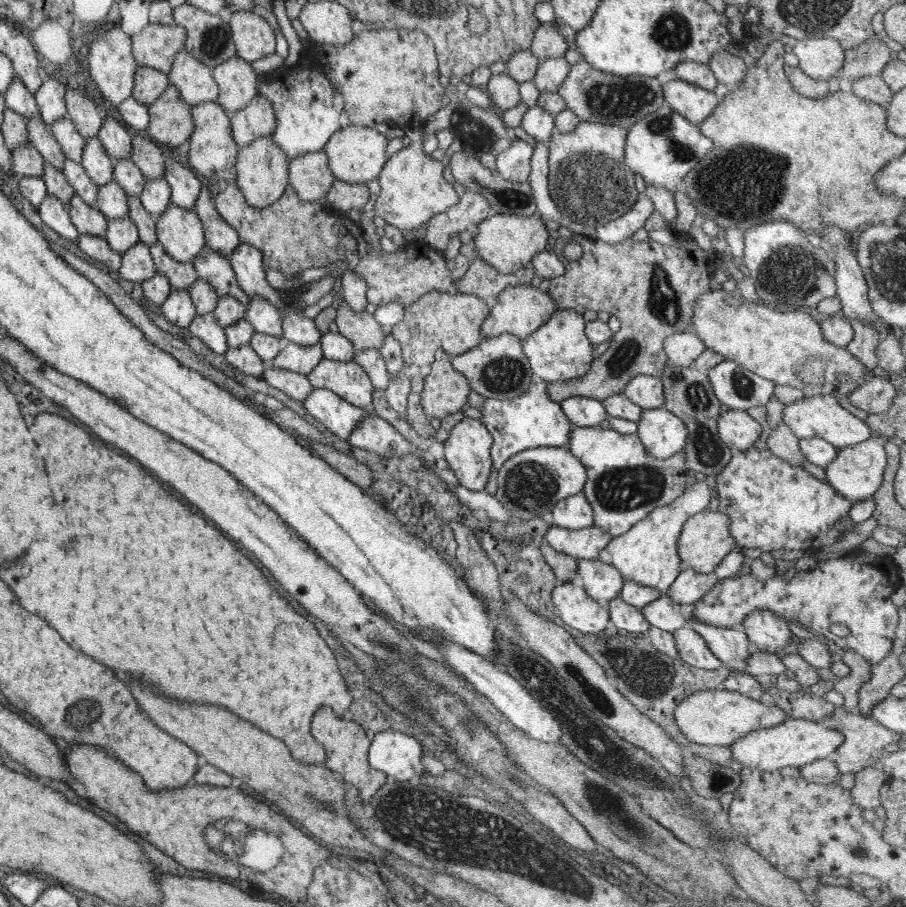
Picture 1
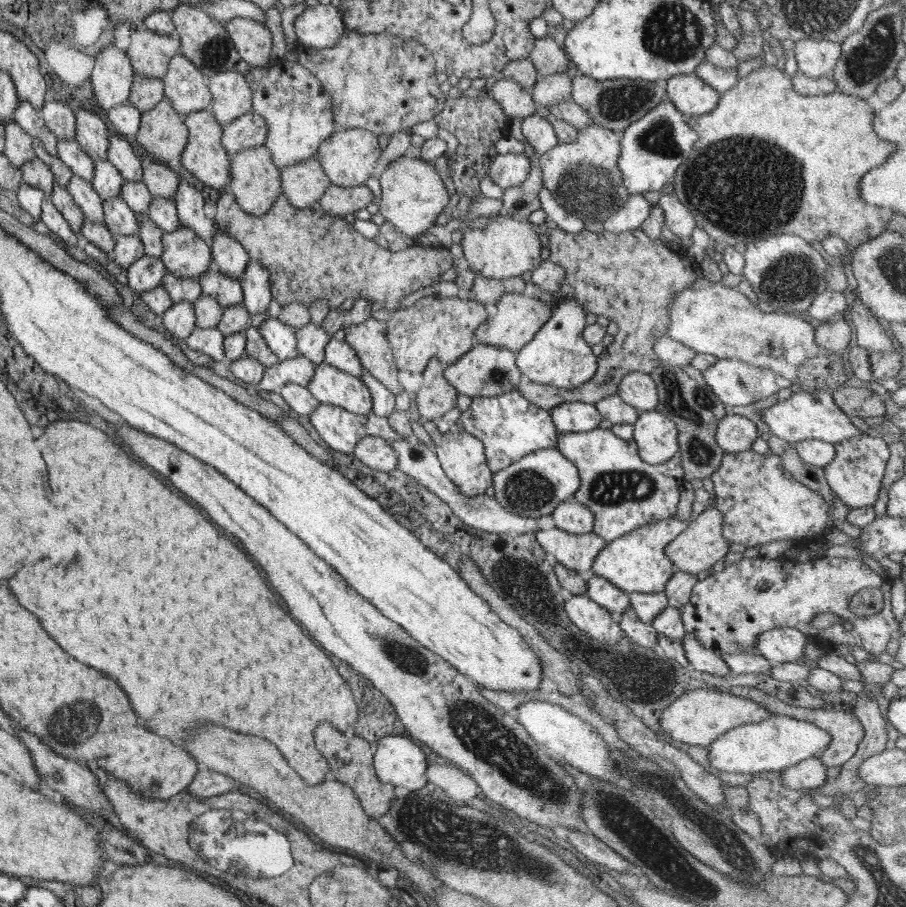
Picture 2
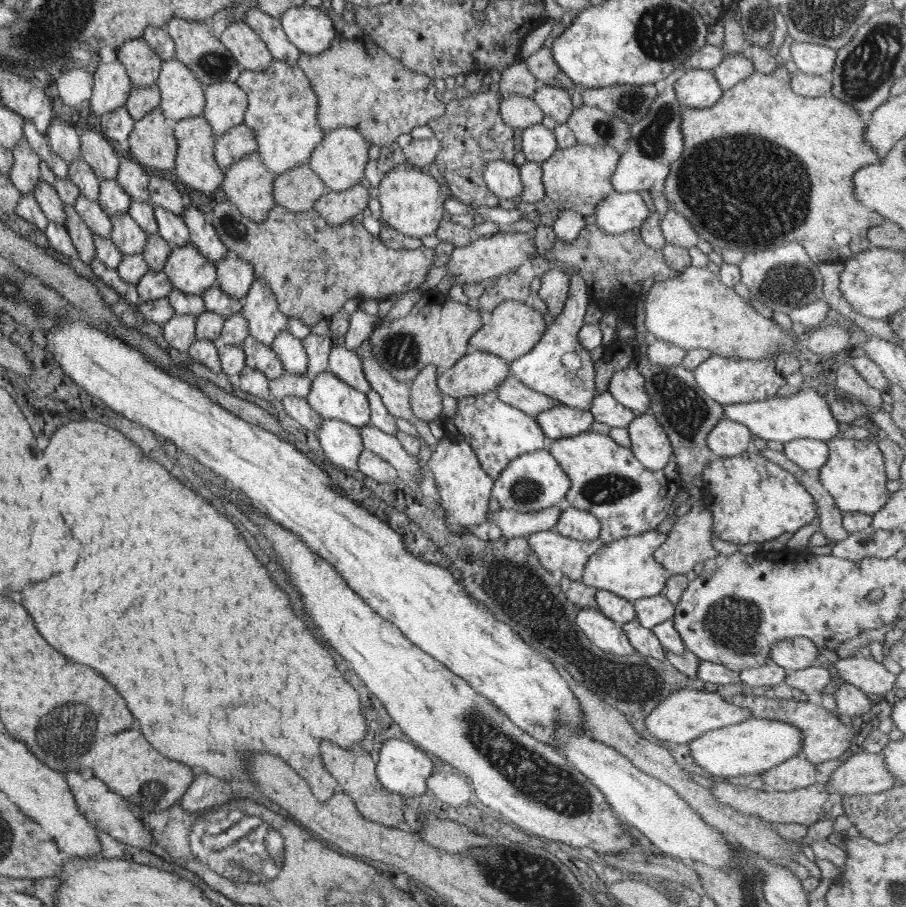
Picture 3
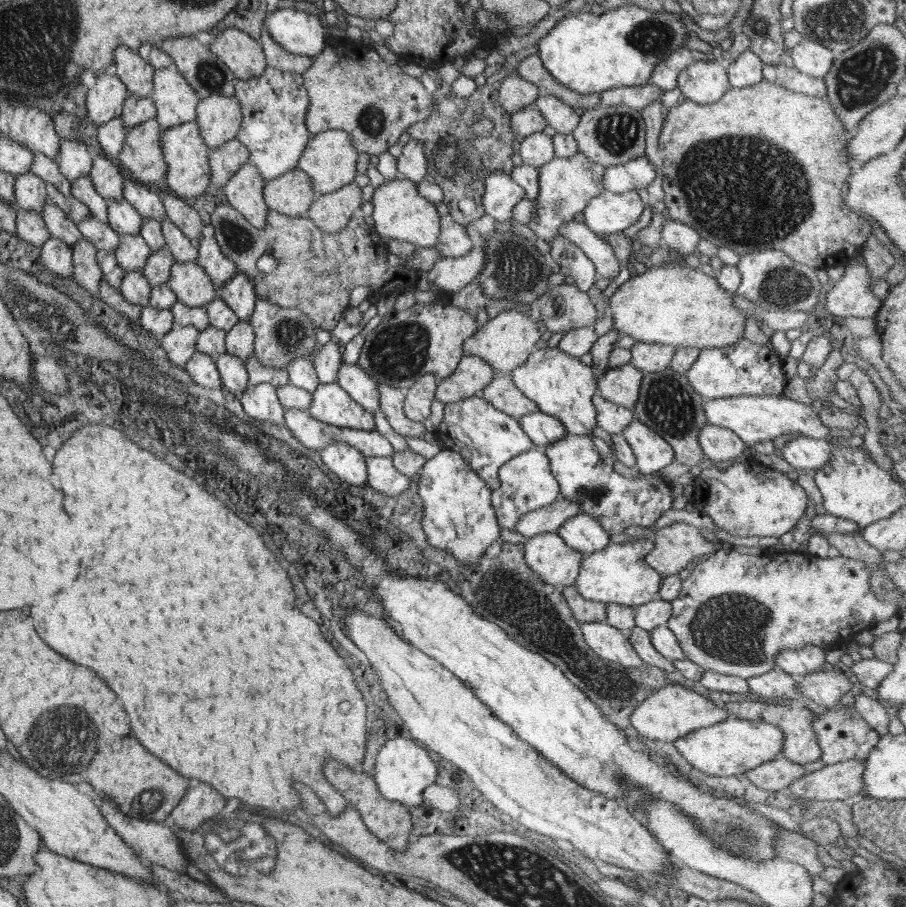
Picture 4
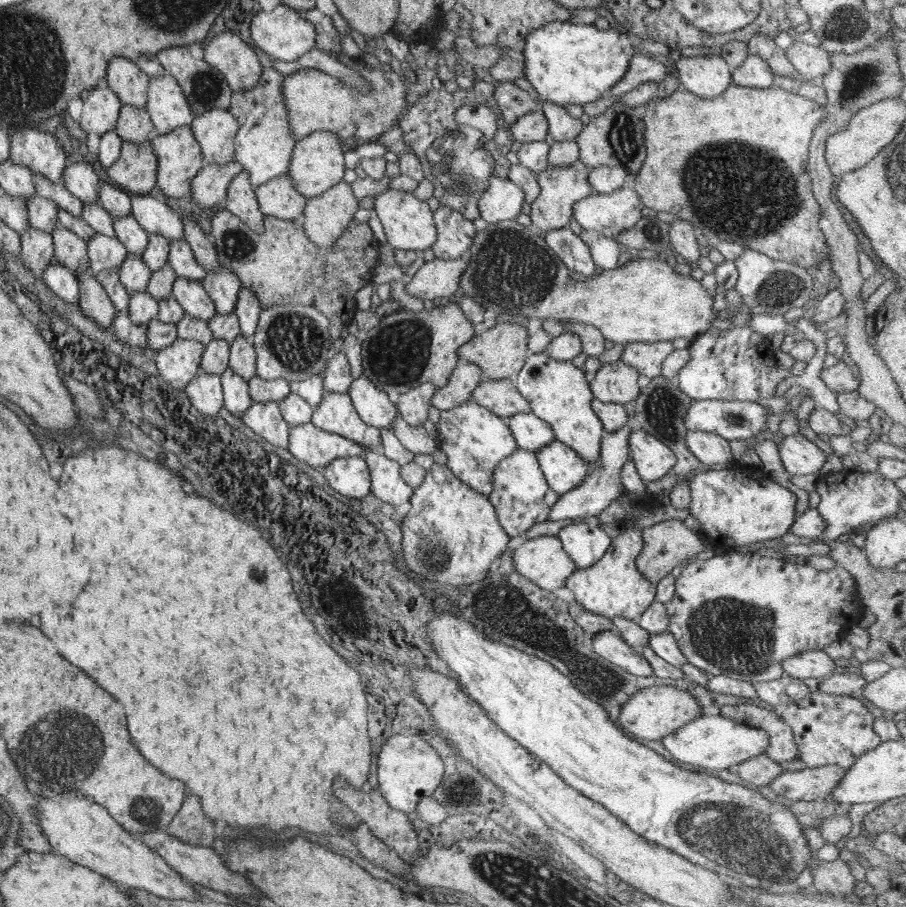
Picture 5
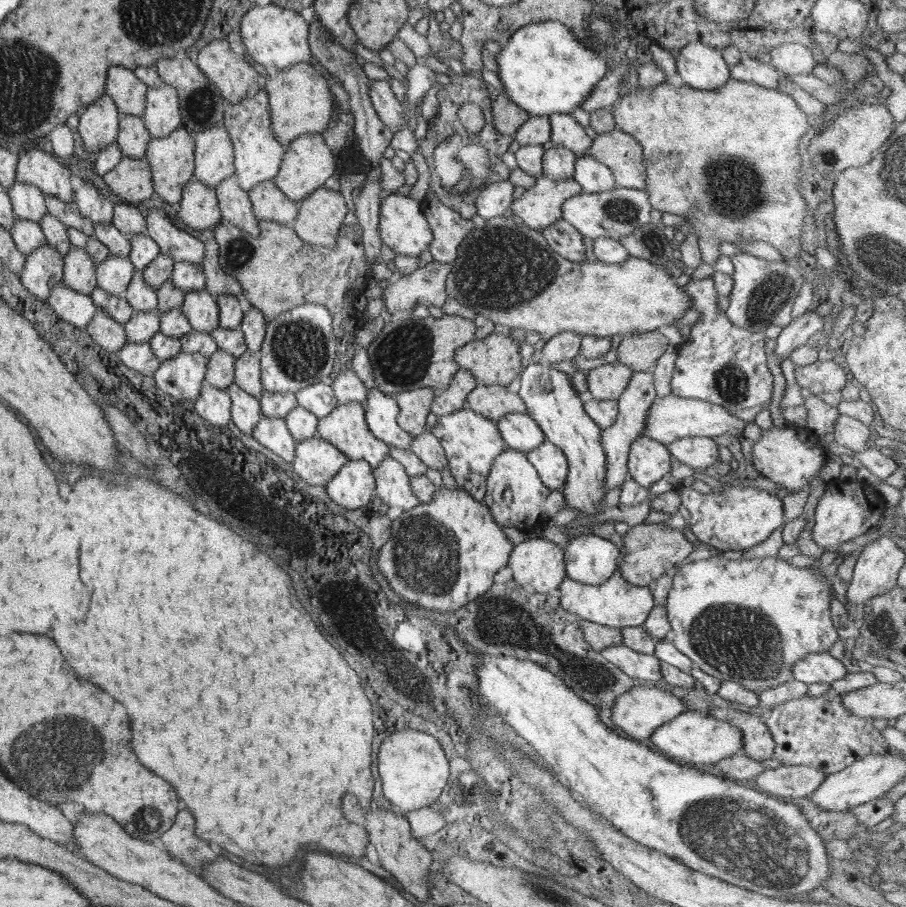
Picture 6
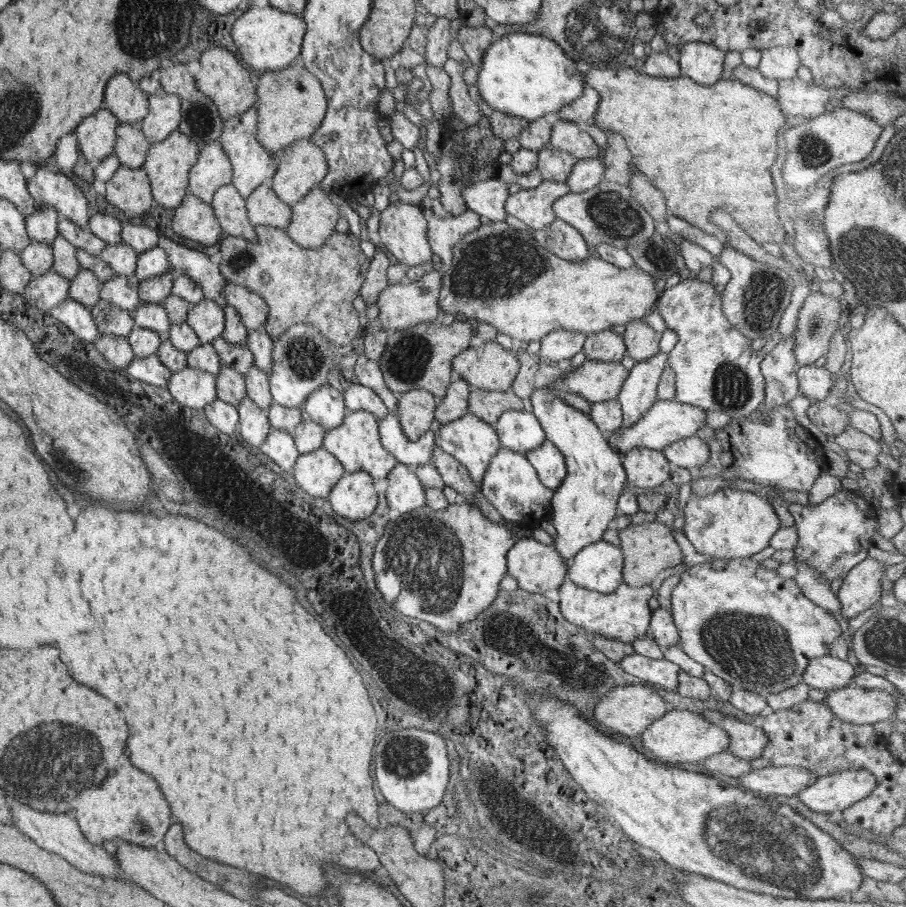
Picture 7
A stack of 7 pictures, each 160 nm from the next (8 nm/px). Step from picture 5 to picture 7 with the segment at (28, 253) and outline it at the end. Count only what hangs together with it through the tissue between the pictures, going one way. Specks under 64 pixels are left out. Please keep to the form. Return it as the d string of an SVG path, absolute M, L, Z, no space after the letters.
M52 268L43 275L33 276L22 296L38 311L42 310L48 314L51 308L69 297L68 290L70 290L69 280Z

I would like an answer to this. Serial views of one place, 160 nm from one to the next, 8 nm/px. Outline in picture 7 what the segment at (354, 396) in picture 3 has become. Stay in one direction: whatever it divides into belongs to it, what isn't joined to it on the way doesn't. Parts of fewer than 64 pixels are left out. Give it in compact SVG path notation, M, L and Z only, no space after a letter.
M365 410L347 411L336 428L325 431L323 447L343 464L344 470L349 473L366 471L374 481L386 479L397 463L395 456L380 441L379 421L371 412Z

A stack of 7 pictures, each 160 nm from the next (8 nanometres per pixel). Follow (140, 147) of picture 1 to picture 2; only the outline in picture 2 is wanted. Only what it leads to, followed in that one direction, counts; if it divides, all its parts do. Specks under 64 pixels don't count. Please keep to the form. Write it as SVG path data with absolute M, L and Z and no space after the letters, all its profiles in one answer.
M142 160L143 183L153 197L174 198L180 178L173 168L158 161Z

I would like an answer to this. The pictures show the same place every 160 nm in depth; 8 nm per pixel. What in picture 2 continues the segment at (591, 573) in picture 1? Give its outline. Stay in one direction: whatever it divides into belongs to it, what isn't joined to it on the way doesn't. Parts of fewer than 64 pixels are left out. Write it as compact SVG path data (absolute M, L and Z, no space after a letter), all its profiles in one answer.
M593 575L587 581L586 594L600 606L612 612L623 613L631 606L629 594L600 575Z

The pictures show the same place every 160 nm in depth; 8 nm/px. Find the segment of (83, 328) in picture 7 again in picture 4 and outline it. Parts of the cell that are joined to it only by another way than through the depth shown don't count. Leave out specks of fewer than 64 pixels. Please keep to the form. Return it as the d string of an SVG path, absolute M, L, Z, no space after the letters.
M50 237L41 247L41 261L57 280L73 274L73 249L63 240Z

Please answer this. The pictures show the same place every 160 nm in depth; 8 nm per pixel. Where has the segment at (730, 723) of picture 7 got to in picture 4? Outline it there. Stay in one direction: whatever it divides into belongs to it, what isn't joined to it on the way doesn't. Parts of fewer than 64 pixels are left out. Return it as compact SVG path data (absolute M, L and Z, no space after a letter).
M747 701L740 704L721 704L722 708L728 708L732 712L730 716L743 718L744 720L764 721L766 724L776 725L776 728L784 733L784 746L781 756L798 764L808 764L821 758L821 746L816 740L813 730L813 721L817 714L808 708L789 708L785 701L763 701L752 703Z

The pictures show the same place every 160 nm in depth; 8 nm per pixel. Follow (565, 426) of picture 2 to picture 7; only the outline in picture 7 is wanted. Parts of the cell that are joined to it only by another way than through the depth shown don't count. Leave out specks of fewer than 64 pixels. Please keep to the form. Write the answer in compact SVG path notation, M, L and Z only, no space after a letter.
M510 408L500 415L494 428L501 446L514 452L526 454L547 440L532 411Z

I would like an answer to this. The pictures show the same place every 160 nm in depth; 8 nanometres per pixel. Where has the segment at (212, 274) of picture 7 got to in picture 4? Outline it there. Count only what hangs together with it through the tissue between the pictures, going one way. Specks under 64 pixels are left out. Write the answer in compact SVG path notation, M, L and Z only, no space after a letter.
M126 177L123 198L126 199L143 219L152 218L162 222L166 218L166 210L156 190Z

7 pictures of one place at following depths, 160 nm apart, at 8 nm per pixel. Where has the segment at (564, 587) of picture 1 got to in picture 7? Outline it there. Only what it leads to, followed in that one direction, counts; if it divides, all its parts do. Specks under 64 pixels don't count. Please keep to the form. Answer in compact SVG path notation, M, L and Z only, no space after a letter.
M635 652L624 656L619 666L624 672L645 680L649 686L662 686L667 691L677 690L679 686L681 669L668 660L652 660Z

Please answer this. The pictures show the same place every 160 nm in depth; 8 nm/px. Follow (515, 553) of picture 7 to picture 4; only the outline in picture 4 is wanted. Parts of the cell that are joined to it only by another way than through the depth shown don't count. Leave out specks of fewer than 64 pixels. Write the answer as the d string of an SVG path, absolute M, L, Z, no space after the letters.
M557 532L533 536L524 546L525 562L545 583L575 584L584 554L570 548Z

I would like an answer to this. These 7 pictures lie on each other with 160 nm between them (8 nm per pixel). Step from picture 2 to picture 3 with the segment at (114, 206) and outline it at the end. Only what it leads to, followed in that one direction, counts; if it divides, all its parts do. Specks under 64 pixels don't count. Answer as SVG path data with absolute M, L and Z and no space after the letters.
M118 214L110 218L112 230L110 237L124 255L142 253L147 234L129 214Z

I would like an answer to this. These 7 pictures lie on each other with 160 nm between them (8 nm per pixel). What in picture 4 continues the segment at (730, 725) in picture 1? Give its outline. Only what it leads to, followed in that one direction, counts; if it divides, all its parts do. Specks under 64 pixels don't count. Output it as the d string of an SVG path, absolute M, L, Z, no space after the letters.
M666 685L653 692L644 703L632 712L631 725L645 740L672 742L698 728L706 728L726 720L730 715L718 703L712 702L705 693L684 688L683 685Z

